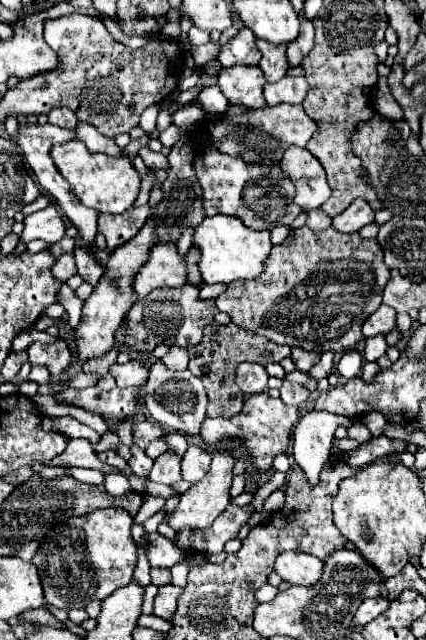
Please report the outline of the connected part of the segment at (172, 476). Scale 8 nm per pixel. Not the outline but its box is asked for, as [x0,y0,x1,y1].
[148,452,182,484]

